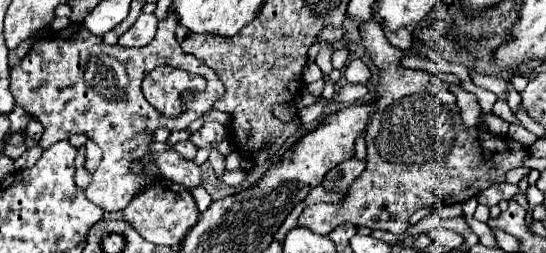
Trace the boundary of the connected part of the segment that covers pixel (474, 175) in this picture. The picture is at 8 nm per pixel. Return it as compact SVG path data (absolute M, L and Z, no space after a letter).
M371 21L361 37L369 57L381 71L375 99L377 109L365 131L367 167L343 201L305 207L297 219L299 227L329 235L337 225L351 223L399 235L407 231L409 217L417 209L463 203L489 185L503 183L503 175L519 167L529 155L521 143L509 137L493 137L483 129L465 129L459 119L455 95L437 75L401 67L397 63L401 51L387 41L377 21Z

